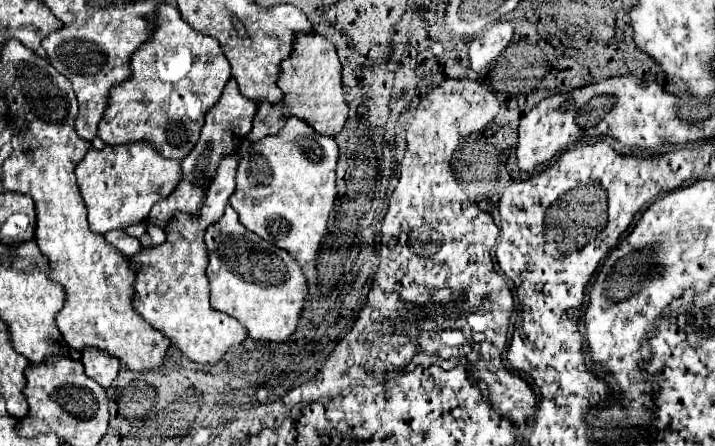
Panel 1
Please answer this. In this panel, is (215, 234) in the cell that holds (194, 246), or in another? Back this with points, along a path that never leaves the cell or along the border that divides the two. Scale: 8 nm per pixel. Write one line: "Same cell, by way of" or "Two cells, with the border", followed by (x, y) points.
Two cells, with the border (229, 202), (222, 217), (205, 230), (203, 240), (207, 251), (206, 277), (208, 277), (210, 286), (210, 305), (212, 309), (227, 313), (232, 317)

